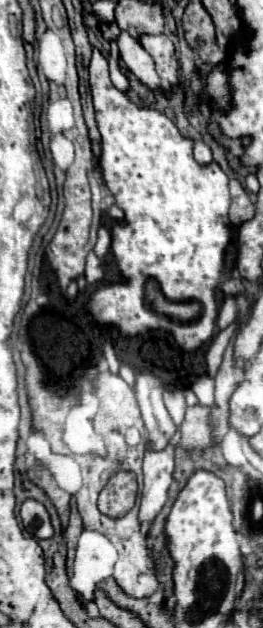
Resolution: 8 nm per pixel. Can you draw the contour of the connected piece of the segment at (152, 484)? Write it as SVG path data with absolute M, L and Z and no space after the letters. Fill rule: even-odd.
M178 434L172 438L166 450L146 452L144 458L144 490L140 498L140 524L152 524L168 500L168 488L174 472L174 448Z

